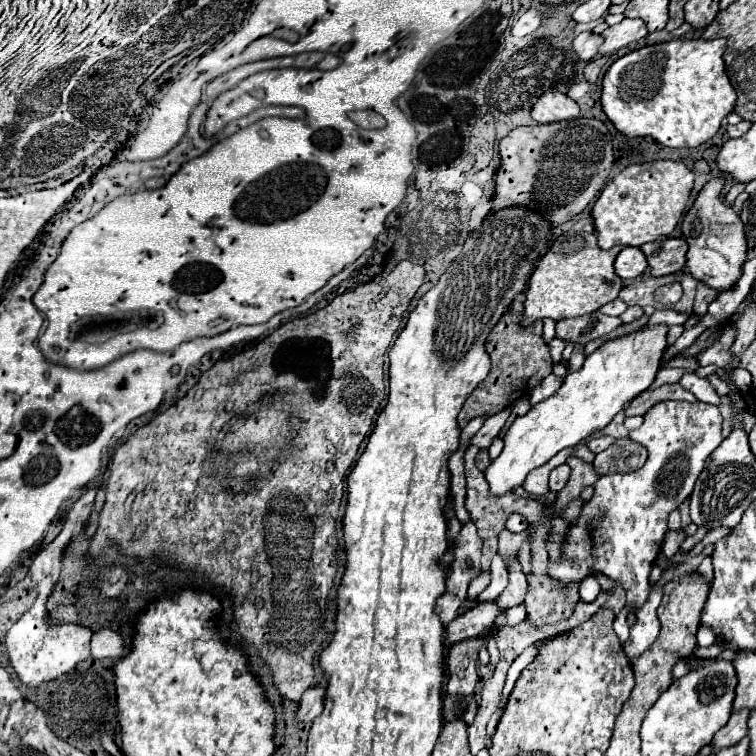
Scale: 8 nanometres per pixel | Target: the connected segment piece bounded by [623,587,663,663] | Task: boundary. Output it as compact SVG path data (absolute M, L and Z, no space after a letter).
M661 587L651 589L647 603L637 611L637 623L631 627L631 635L623 645L623 651L631 663L635 661L635 657L641 657L643 651L647 651L659 637L659 619L655 611L661 603L661 591Z

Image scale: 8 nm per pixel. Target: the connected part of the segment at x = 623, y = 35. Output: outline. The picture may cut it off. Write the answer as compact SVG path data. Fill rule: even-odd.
M623 19L621 23L617 23L613 27L607 27L601 35L603 35L605 41L599 47L599 53L601 55L611 55L611 53L619 51L621 47L625 47L629 43L643 39L647 35L647 27L639 19Z

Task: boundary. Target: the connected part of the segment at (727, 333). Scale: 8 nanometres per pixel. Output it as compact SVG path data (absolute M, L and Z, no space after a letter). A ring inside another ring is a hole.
M727 323L721 339L719 339L715 345L707 347L705 351L701 351L701 353L697 355L697 361L701 363L701 367L711 365L711 363L717 365L717 367L725 367L725 365L731 361L731 357L729 357L729 345L733 343L733 337L735 337L735 331L733 331L731 325Z

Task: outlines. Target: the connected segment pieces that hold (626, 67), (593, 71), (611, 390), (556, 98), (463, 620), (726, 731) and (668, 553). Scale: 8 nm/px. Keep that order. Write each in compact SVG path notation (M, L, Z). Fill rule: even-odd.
M721 37L721 39L711 39L711 41L705 41L705 39L673 39L673 41L667 41L667 43L659 43L659 45L651 45L651 47L641 47L637 51L631 51L627 53L625 57L617 59L609 71L605 73L603 77L603 95L601 95L601 105L603 105L603 111L605 115L613 121L613 125L617 127L617 131L621 131L623 135L627 137L653 137L655 141L659 141L661 145L665 147L699 147L701 143L709 141L721 127L721 121L733 111L735 107L735 89L725 73L725 61L723 61L723 53L725 53L725 47L727 47L727 41Z
M599 57L599 59L587 63L587 67L585 67L585 79L587 79L589 83L595 83L595 81L597 81L597 77L599 77L599 73L601 73L605 61L607 61L605 57Z
M659 325L643 327L631 335L607 341L585 359L579 371L569 373L551 397L531 407L527 415L517 417L503 437L505 447L501 455L485 469L489 491L493 495L513 493L515 487L523 485L525 477L533 469L545 465L561 449L579 445L589 435L605 429L633 397L643 393L655 381L661 367L661 357L667 349L665 335L667 327Z
M559 91L543 93L531 109L531 117L537 123L555 123L565 119L575 119L579 115L579 105Z
M485 601L475 605L471 611L467 611L465 615L459 615L449 623L445 633L445 645L453 645L471 637L489 635L501 613L505 613L505 609L501 609L495 601Z
M737 711L731 715L729 723L723 729L719 729L719 733L715 733L715 737L711 741L715 753L719 749L739 743L747 735L747 719L749 719L749 711Z
M677 529L677 531L667 531L667 537L663 539L663 555L667 557L667 559L671 559L675 553L677 553L677 549L683 545L683 541L687 539L687 533L683 531L683 529Z

